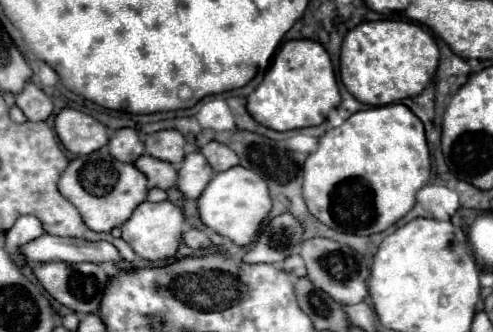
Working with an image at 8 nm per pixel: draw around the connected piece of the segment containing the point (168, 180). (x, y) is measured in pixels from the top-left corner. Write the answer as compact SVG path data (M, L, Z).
M148 154L140 156L140 160L134 162L134 166L146 176L148 180L148 188L162 188L162 190L168 190L176 184L176 176L178 176L178 170L174 164L168 164L164 160L156 160Z

